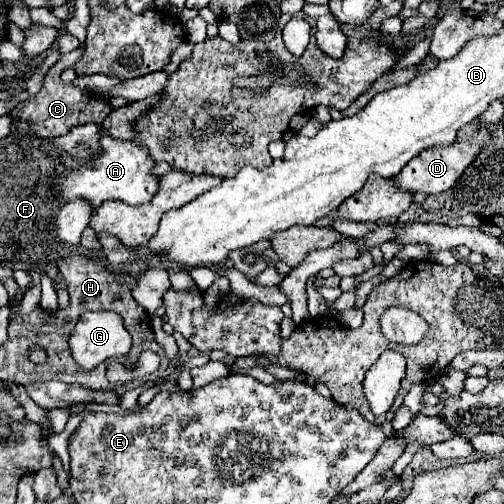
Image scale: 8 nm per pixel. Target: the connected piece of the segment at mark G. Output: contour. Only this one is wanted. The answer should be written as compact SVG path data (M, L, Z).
M84 312L70 336L70 348L76 362L86 370L96 368L98 364L106 362L108 358L128 356L130 352L130 338L122 324L122 318L116 312Z

